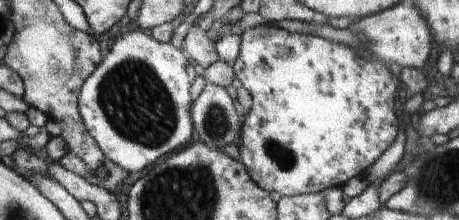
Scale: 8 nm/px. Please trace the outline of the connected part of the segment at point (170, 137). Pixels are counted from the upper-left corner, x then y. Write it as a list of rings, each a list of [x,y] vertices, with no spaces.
[[[129,31],[129,33],[117,36],[111,41],[109,53],[105,55],[105,63],[101,63],[101,67],[97,67],[97,75],[93,75],[93,79],[89,79],[89,83],[85,83],[85,91],[80,91],[79,107],[80,115],[85,115],[85,127],[89,127],[89,131],[93,131],[93,139],[97,139],[96,143],[101,143],[101,147],[105,147],[105,155],[116,163],[125,171],[141,171],[147,165],[151,165],[155,159],[159,159],[161,155],[167,155],[179,147],[189,145],[193,135],[193,122],[191,119],[192,103],[190,87],[193,80],[197,77],[193,69],[194,63],[185,57],[181,48],[176,48],[171,42],[158,42],[153,36],[146,35],[141,31]]]

